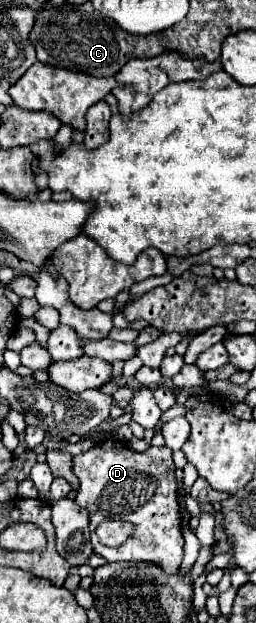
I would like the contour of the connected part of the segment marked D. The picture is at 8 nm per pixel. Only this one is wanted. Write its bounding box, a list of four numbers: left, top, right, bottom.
[72,439,184,573]

